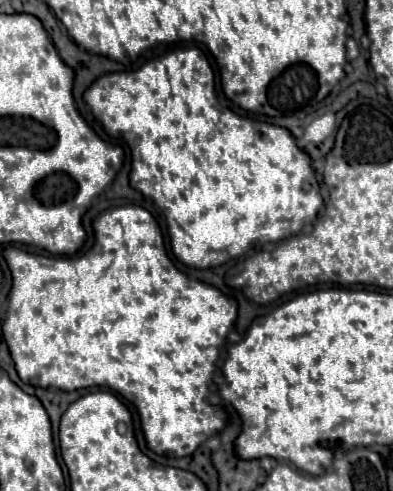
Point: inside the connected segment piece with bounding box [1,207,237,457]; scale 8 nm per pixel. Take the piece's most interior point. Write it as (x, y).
(121, 314)

